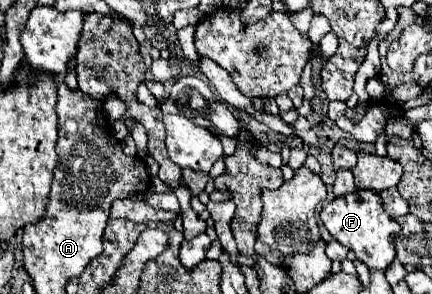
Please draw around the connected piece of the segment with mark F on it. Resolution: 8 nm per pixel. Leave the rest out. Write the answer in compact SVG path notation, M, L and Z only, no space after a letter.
M355 191L345 197L333 199L323 211L321 221L341 245L357 255L369 269L385 271L395 259L395 237L399 235L399 223L383 211L383 203L375 191Z

